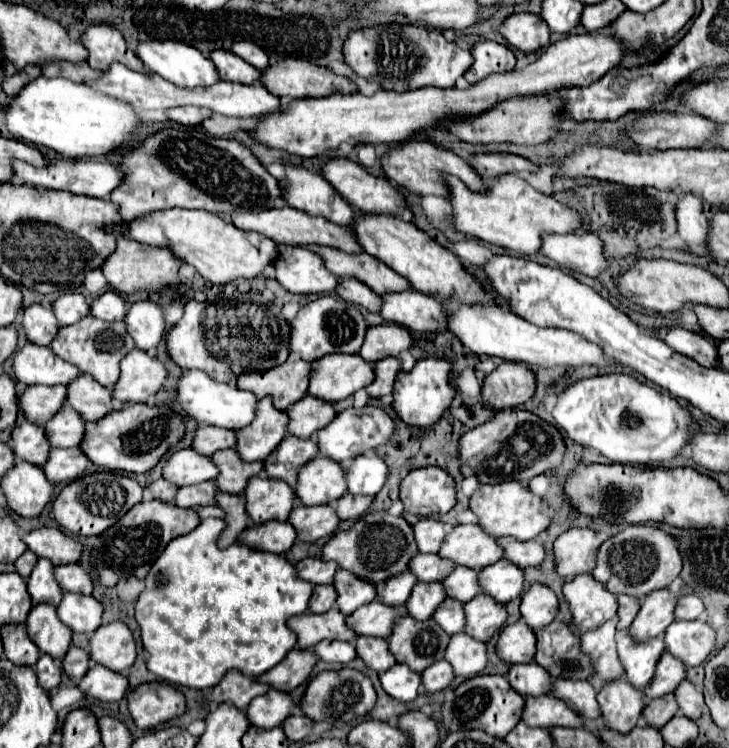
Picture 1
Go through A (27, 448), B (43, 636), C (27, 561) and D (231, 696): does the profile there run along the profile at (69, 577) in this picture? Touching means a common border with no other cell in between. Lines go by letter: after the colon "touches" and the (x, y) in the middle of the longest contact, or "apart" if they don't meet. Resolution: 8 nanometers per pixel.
A: apart
B: apart
C: apart
D: apart

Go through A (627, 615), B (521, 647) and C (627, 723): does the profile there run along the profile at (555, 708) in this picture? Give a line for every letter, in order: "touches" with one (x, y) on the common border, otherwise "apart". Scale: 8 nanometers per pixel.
A: apart
B: apart
C: apart

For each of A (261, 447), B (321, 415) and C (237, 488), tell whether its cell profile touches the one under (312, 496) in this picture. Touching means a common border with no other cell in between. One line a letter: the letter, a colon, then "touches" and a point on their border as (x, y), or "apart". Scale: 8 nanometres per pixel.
A: apart
B: apart
C: apart

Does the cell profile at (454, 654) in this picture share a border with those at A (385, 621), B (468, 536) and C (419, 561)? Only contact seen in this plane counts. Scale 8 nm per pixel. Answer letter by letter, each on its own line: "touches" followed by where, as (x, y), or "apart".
A: apart
B: apart
C: apart

